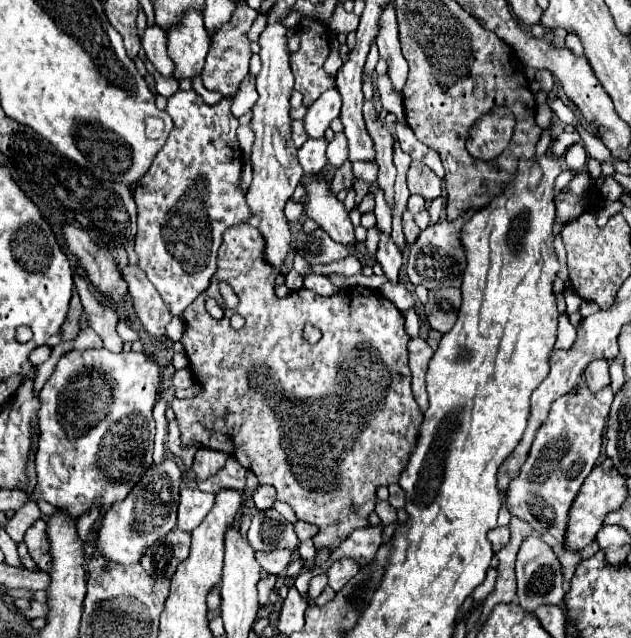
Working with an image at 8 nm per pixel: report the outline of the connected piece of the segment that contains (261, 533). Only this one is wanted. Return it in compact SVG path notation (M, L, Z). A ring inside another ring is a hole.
M275 509L257 511L253 515L247 539L255 551L275 551L275 549L295 551L299 545L299 539L293 531L293 523L285 521L285 517L279 515Z

